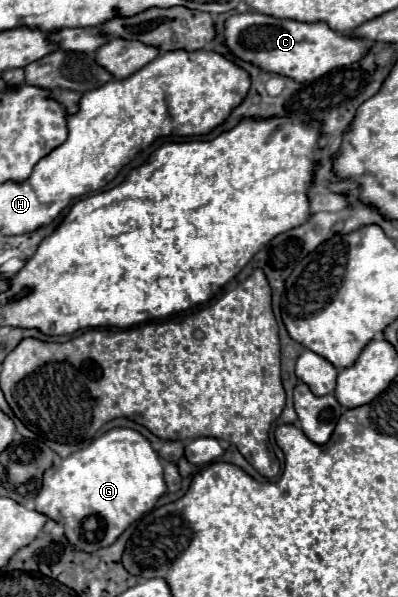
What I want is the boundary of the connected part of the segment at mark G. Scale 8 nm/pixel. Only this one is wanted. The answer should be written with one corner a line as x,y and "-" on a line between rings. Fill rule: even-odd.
114,428
96,438
84,450
70,454
58,466
46,470
42,488
36,496
36,512
62,524
64,534
74,550
90,554
100,548
112,546
130,524
134,524
142,514
150,512
156,506
156,500
164,494
164,490
166,484
162,478
162,460
152,450
150,442
130,428

